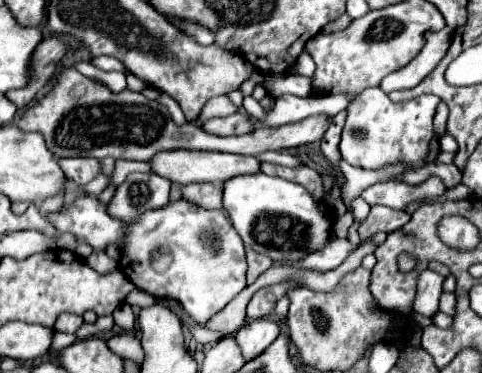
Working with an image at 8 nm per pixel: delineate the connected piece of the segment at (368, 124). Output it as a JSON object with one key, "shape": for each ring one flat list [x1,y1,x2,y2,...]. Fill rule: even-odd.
{"shape":[[367,88,359,94,359,100,347,106,347,122,339,146,343,160,365,170,377,170,399,160,413,168,423,166,433,138,433,116,439,102,439,96,427,94,407,104,395,104,381,88]]}

